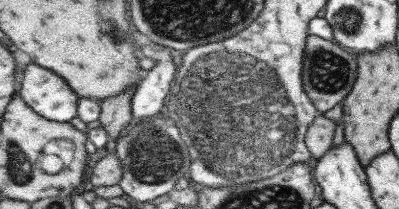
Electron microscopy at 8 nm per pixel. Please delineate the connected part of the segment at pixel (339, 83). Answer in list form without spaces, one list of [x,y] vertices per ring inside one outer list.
[[[308,34],[306,45],[304,45],[304,59],[302,59],[302,89],[316,111],[323,113],[338,105],[350,91],[356,79],[355,54],[343,51],[338,44],[332,40]]]

